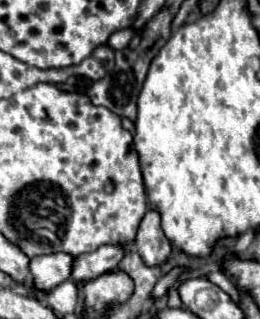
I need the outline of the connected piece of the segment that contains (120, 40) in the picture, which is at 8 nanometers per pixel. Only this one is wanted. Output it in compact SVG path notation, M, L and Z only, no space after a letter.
M143 27L135 31L133 28L126 28L115 31L108 39L107 45L113 50L121 50L128 46L135 33L141 33Z

